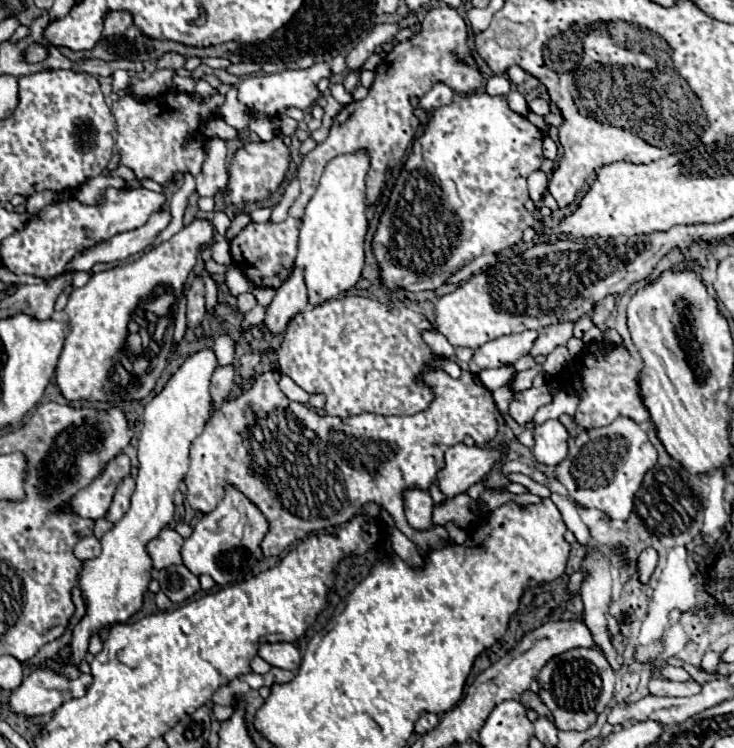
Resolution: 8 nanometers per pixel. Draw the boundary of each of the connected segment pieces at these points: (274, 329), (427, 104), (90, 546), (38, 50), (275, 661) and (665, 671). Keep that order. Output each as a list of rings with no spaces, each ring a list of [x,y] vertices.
[[[293,268],[293,272],[289,274],[289,280],[285,280],[285,284],[281,284],[281,288],[277,290],[273,302],[267,308],[265,314],[265,326],[267,326],[267,338],[271,338],[273,334],[281,334],[289,320],[307,310],[309,300],[307,300],[307,288],[305,288],[305,276],[301,276],[301,268]]]
[[[435,84],[435,86],[421,98],[419,106],[421,106],[423,110],[427,110],[427,112],[433,112],[435,108],[449,104],[449,102],[453,100],[453,96],[455,96],[455,92],[453,92],[447,84]]]
[[[87,536],[87,538],[81,538],[75,546],[75,556],[79,560],[93,560],[101,554],[101,542],[95,538],[95,536]]]
[[[35,42],[35,44],[27,46],[23,60],[25,60],[27,64],[35,64],[35,62],[43,62],[47,56],[49,56],[49,46],[41,46],[41,44]]]
[[[277,642],[277,644],[261,644],[259,646],[259,656],[269,662],[271,666],[283,668],[283,670],[291,670],[295,672],[301,664],[301,654],[293,644],[287,642]]]
[[[669,664],[661,666],[661,676],[667,678],[667,680],[673,680],[673,682],[687,682],[687,680],[691,680],[691,676],[683,668],[669,666]]]

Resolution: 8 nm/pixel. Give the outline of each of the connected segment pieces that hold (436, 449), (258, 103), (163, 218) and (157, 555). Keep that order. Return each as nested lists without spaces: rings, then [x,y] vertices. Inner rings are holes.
[[[277,370],[263,372],[255,376],[255,382],[243,390],[235,400],[223,402],[209,418],[203,434],[199,434],[189,450],[189,472],[185,476],[187,502],[195,512],[209,514],[225,494],[225,484],[233,484],[239,492],[245,492],[265,516],[269,516],[269,532],[261,542],[263,558],[279,556],[293,542],[303,540],[309,532],[319,532],[329,526],[339,526],[349,522],[357,510],[371,502],[381,504],[395,520],[395,526],[409,536],[423,552],[443,548],[449,535],[445,526],[433,525],[431,529],[417,531],[407,524],[403,512],[405,488],[421,488],[429,492],[429,486],[437,482],[437,472],[443,468],[445,450],[453,444],[463,442],[469,434],[477,446],[485,446],[497,434],[497,406],[491,392],[481,384],[481,380],[461,370],[459,378],[451,378],[443,370],[427,370],[421,380],[433,392],[433,402],[425,412],[413,416],[379,416],[379,414],[357,414],[341,420],[339,416],[317,414],[317,410],[305,404],[289,400],[279,390],[281,374]]]
[[[317,62],[307,70],[283,70],[277,74],[263,74],[263,76],[249,76],[241,80],[241,94],[239,100],[251,110],[251,112],[263,112],[267,116],[277,116],[285,108],[295,106],[299,110],[307,110],[309,106],[315,104],[319,98],[317,82],[321,78],[331,76],[331,64],[329,62]]]
[[[159,210],[155,212],[145,226],[129,230],[129,232],[121,232],[121,236],[113,236],[101,244],[95,244],[93,248],[87,248],[85,252],[79,252],[67,266],[67,270],[91,270],[93,264],[97,262],[117,262],[117,260],[125,260],[141,250],[145,250],[147,246],[153,244],[153,240],[157,238],[157,234],[161,230],[167,228],[167,224],[171,222],[171,214],[167,210]]]
[[[163,528],[161,538],[155,538],[147,544],[147,552],[153,558],[153,566],[155,570],[167,568],[171,564],[181,564],[181,546],[183,546],[183,538],[173,530],[173,528]]]

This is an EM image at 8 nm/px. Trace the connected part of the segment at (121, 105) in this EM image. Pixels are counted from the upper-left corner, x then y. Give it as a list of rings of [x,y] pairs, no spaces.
[[[167,92],[159,98],[145,100],[145,102],[133,102],[129,96],[119,98],[113,102],[113,116],[117,122],[147,122],[149,126],[143,126],[143,136],[139,136],[139,130],[133,130],[131,126],[119,126],[115,132],[117,152],[121,154],[121,164],[129,166],[135,176],[151,178],[159,184],[165,184],[173,178],[177,172],[191,172],[199,174],[201,164],[205,160],[205,142],[195,140],[195,132],[205,116],[211,116],[217,106],[223,102],[223,96],[211,96],[209,100],[197,100],[195,96],[183,94],[183,92]]]

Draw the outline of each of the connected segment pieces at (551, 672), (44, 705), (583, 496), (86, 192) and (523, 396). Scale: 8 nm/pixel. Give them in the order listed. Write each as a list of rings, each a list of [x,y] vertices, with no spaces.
[[[573,648],[555,656],[539,672],[539,698],[553,712],[559,730],[585,732],[609,704],[615,688],[615,672],[599,648]]]
[[[37,668],[33,670],[23,684],[11,694],[11,710],[25,716],[43,716],[55,712],[63,702],[69,702],[77,696],[83,696],[89,682],[69,680],[59,672]]]
[[[619,416],[613,420],[613,424],[605,428],[591,428],[591,430],[581,430],[575,440],[571,440],[569,454],[567,458],[557,466],[557,480],[565,484],[573,500],[585,508],[599,508],[603,510],[611,520],[621,520],[625,522],[633,510],[633,498],[635,492],[639,490],[643,476],[657,464],[657,450],[649,442],[647,432],[639,428],[637,422],[629,420],[627,416]]]
[[[99,176],[99,178],[93,178],[93,180],[87,180],[79,192],[77,192],[77,200],[83,202],[83,204],[97,204],[101,202],[101,194],[105,192],[105,188],[123,188],[125,186],[125,180],[115,176],[115,178],[107,178],[107,176]]]
[[[547,386],[513,392],[513,398],[511,398],[511,402],[509,402],[509,414],[511,414],[519,424],[525,424],[527,420],[533,418],[533,414],[537,412],[539,406],[549,404],[549,402],[551,402],[551,394],[549,394]]]

